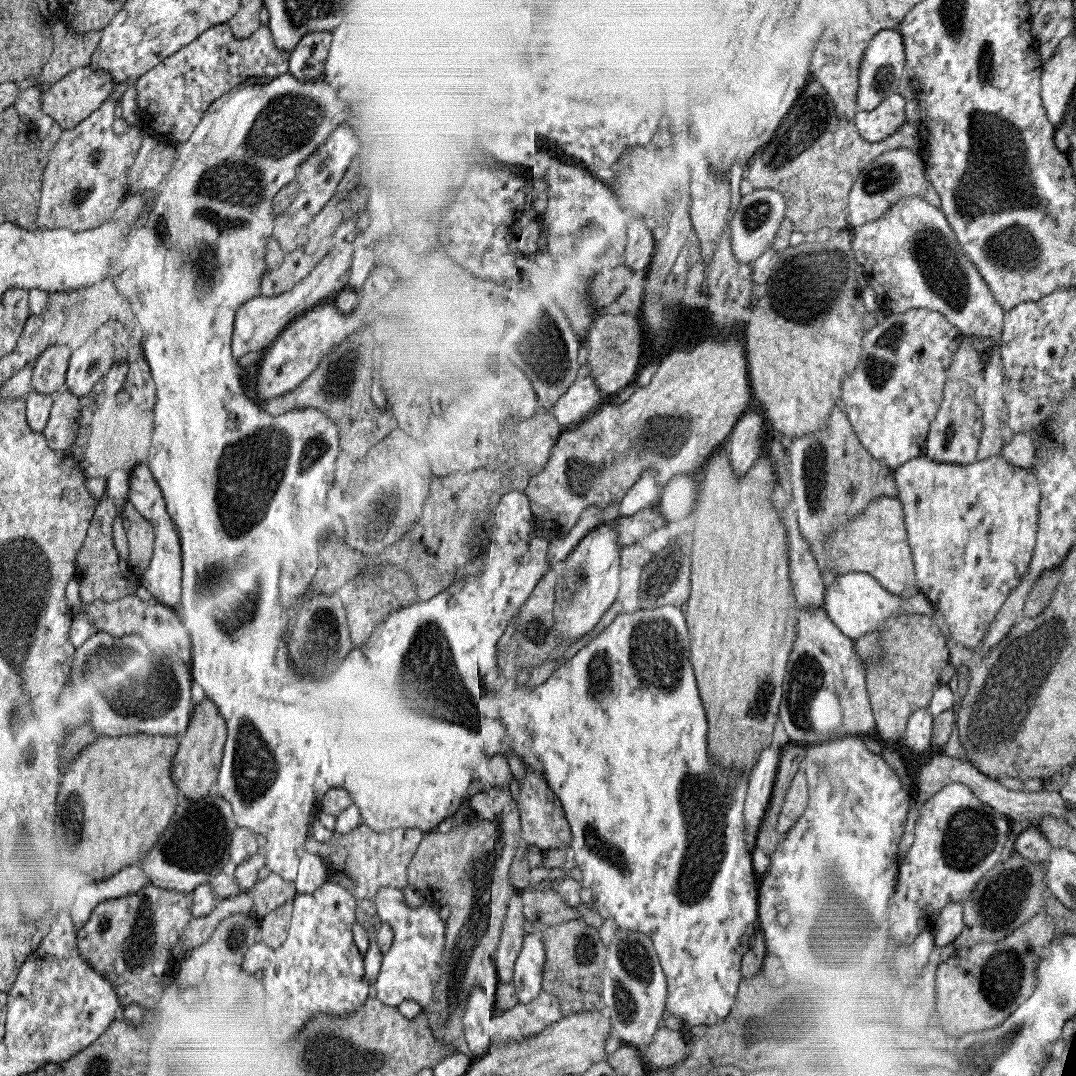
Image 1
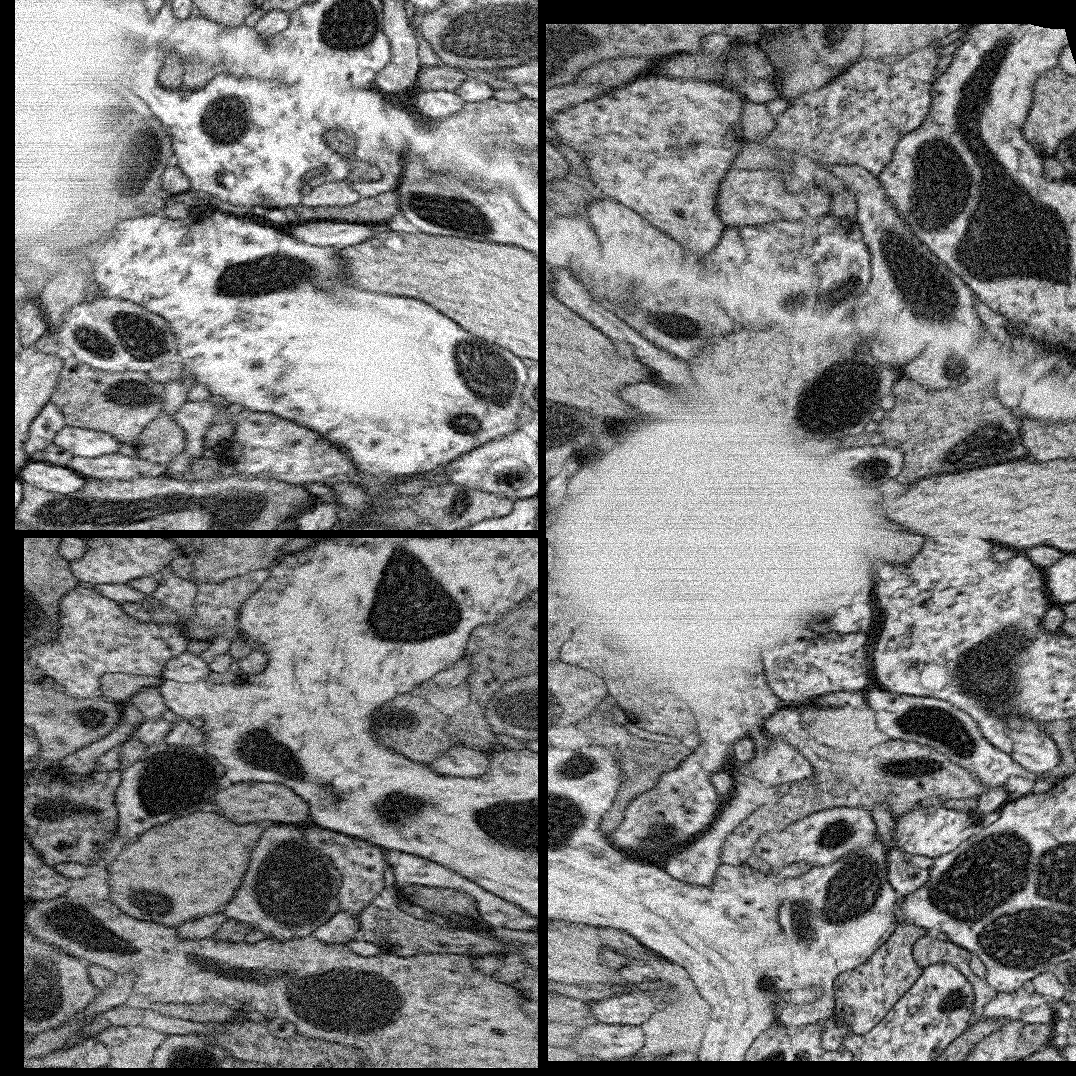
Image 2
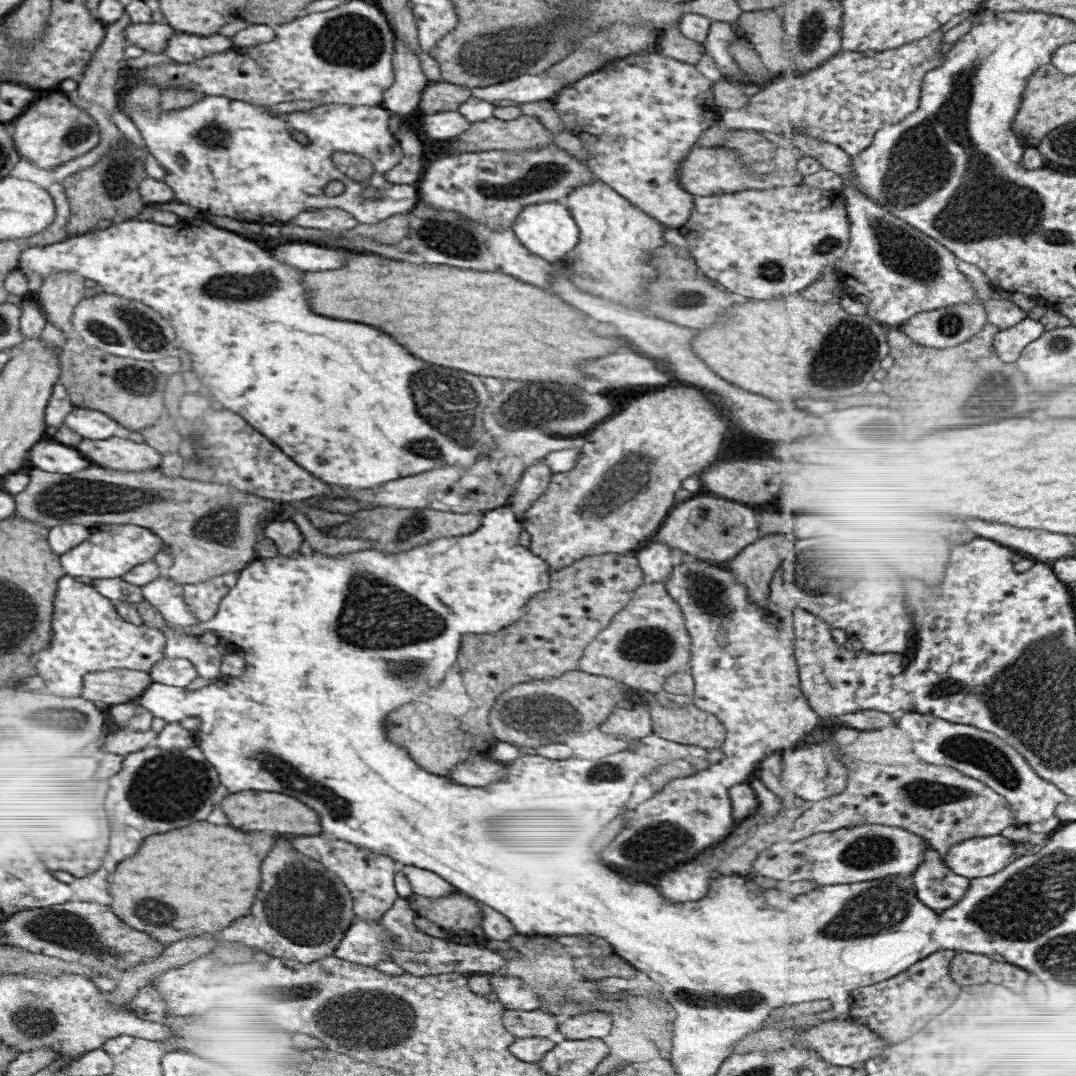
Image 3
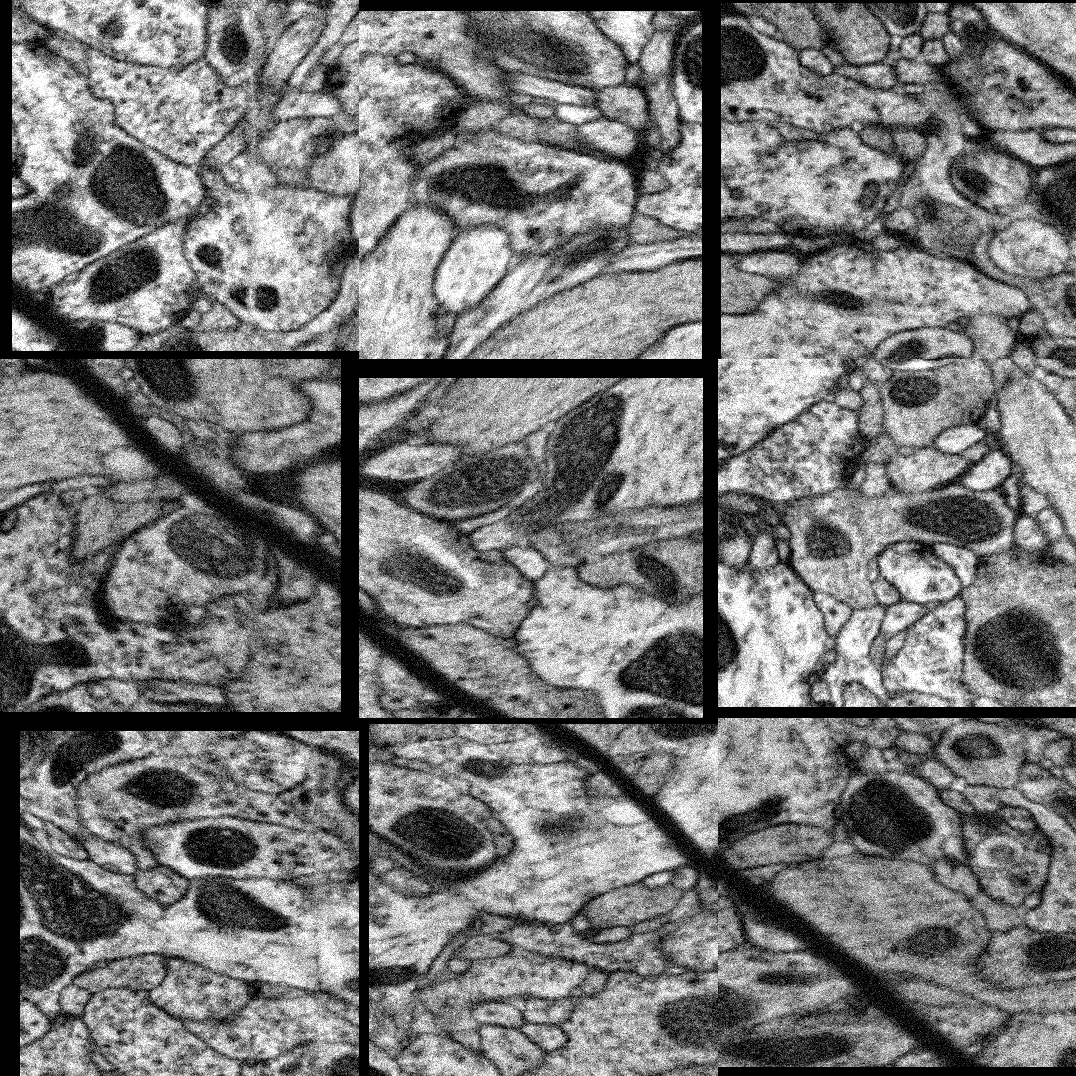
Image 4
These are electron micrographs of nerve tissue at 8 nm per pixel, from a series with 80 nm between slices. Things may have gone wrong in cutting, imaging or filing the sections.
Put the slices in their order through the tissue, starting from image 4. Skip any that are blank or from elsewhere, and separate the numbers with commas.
4, 3, 2, 1

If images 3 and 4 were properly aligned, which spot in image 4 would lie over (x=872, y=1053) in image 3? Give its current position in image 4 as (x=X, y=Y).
(x=235, y=1047)

